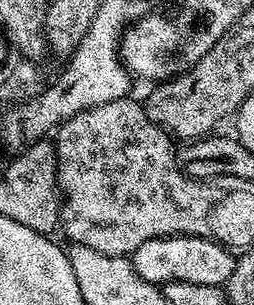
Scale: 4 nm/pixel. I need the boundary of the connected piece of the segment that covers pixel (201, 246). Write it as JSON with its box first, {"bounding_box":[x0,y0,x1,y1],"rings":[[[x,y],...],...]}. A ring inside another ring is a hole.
{"bounding_box":[130,234,236,286],"rings":[[[175,234],[169,238],[146,240],[146,244],[141,244],[130,255],[130,261],[134,272],[138,272],[142,280],[157,284],[185,282],[224,286],[236,267],[236,258],[229,247],[221,246],[219,242],[212,242],[209,238],[199,238],[189,234]]]}

